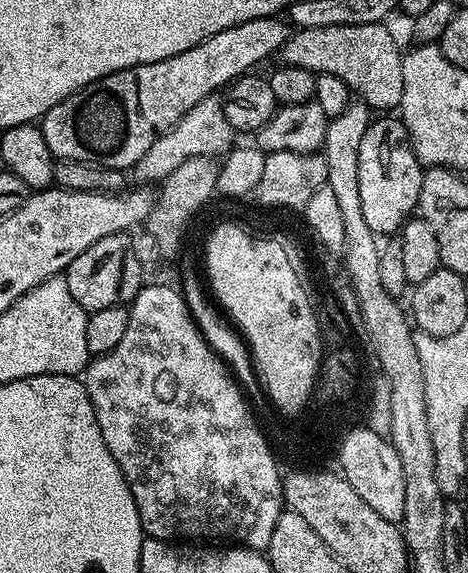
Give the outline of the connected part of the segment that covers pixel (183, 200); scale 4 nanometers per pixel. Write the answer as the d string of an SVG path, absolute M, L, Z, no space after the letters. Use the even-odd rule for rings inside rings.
M192 156L192 160L184 160L180 168L176 168L166 177L166 181L161 183L159 193L156 198L154 210L148 215L144 223L144 230L150 233L152 241L158 245L158 250L166 258L174 258L178 254L178 249L182 246L182 237L186 234L186 225L190 222L190 217L209 200L215 197L218 188L218 168L220 162L214 156Z

